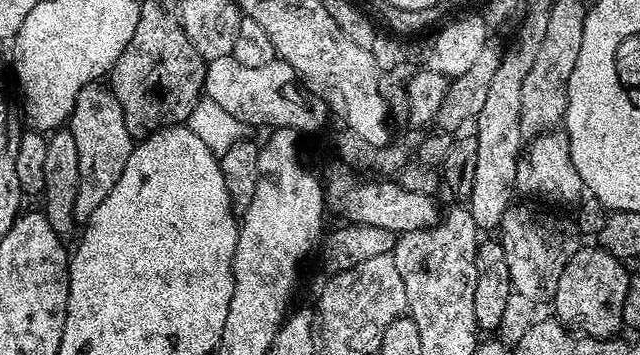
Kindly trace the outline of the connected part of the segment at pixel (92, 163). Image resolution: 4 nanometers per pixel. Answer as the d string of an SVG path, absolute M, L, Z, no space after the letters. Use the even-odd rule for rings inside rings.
M99 82L81 89L75 108L71 112L69 127L73 134L73 142L77 142L79 155L79 189L75 203L75 222L76 225L83 226L89 218L93 218L97 206L101 206L101 202L109 198L109 190L117 186L121 170L125 170L125 162L133 147L133 137L125 126L121 102L117 102L110 87Z

